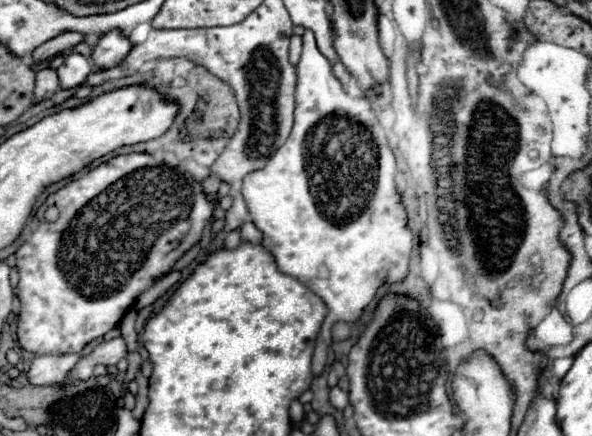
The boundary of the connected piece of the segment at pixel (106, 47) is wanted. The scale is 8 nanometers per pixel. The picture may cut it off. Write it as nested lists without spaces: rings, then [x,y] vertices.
[[[110,31],[106,33],[98,45],[92,51],[92,63],[94,63],[94,71],[106,71],[110,67],[116,67],[130,51],[130,41],[128,37],[124,37],[120,31]]]

